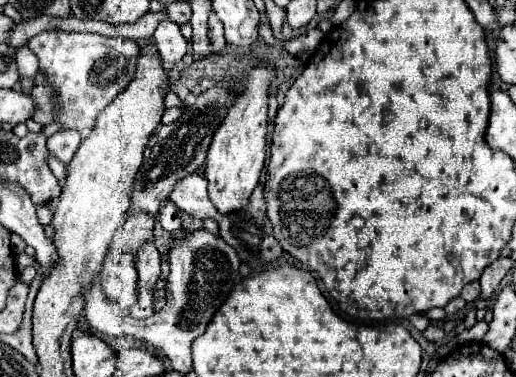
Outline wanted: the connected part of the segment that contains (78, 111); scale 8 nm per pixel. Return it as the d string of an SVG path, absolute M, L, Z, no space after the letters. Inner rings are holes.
M49 29L31 37L27 47L37 55L39 69L51 87L55 123L63 129L79 131L89 131L97 115L133 81L141 53L139 45L125 37L67 33L59 29Z

